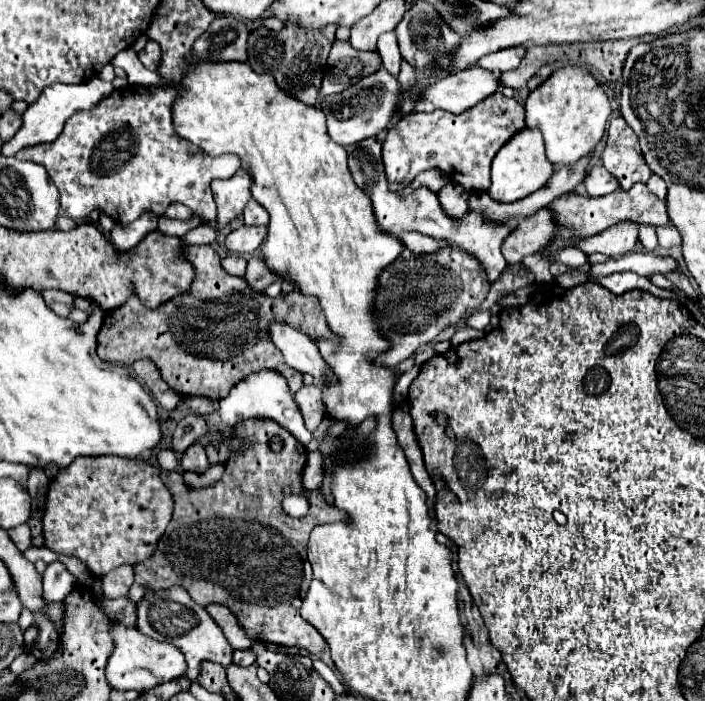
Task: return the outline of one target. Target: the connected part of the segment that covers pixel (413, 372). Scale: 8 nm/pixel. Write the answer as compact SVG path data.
M423 364L414 366L411 370L408 372L402 374L395 387L394 387L394 393L393 398L396 403L402 402L408 395L409 387L412 383L412 381L418 376Z

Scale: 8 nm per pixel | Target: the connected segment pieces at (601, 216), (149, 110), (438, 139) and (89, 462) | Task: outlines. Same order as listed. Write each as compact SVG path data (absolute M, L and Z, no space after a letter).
M645 183L633 185L629 191L617 189L615 193L603 195L603 197L587 197L587 195L563 195L559 199L555 199L549 205L555 211L555 219L561 225L555 241L545 249L549 253L555 253L563 247L571 247L575 243L579 243L581 239L587 239L595 233L601 233L605 229L609 229L611 225L619 223L619 221L635 221L641 225L665 225L669 223L669 215L667 215L667 205L665 201L657 199Z
M129 85L127 89L117 89L115 93L111 93L111 97L105 97L103 101L99 101L99 105L95 105L95 109L91 111L79 111L75 113L73 117L67 119L67 125L63 129L63 133L53 141L53 143L47 143L47 145L35 145L35 147L29 147L29 149L21 149L15 157L17 159L23 159L23 161L33 161L33 163L41 163L45 165L51 181L57 185L59 193L61 193L61 211L65 215L69 215L71 219L83 219L89 211L97 209L99 213L111 217L113 221L121 223L121 225L129 225L131 221L139 219L145 211L151 211L155 213L157 217L161 217L167 207L171 203L183 203L187 207L191 207L195 211L195 215L207 223L213 223L217 219L217 205L213 201L213 193L211 193L211 181L215 179L227 179L227 177L233 177L235 171L241 167L239 163L239 157L209 157L207 153L203 153L201 149L195 149L195 145L191 145L189 141L183 141L183 137L179 137L173 129L173 125L169 125L169 109L171 109L171 101L175 101L175 93L171 93L171 89L167 87L135 87L135 85Z
M501 91L491 93L491 97L485 97L479 105L467 109L465 113L449 113L449 111L433 111L433 113L409 113L407 117L395 121L389 127L389 133L383 141L383 165L385 175L389 181L405 183L413 181L417 173L429 171L429 169L441 169L451 181L463 185L467 191L487 191L491 185L491 161L497 155L497 151L507 143L509 137L513 137L517 131L525 127L525 109L515 101L505 97Z
M115 455L77 457L69 467L61 469L49 485L47 507L43 517L45 547L61 555L73 555L87 563L95 577L107 575L119 565L135 565L151 557L159 537L171 521L173 499L159 479L159 469L147 461L133 461Z

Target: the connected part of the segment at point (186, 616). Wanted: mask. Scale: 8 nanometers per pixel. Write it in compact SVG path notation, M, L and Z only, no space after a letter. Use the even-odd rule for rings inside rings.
M179 585L163 593L155 593L155 591L145 593L145 597L137 603L137 629L139 633L155 641L163 641L179 647L187 661L185 677L189 681L195 681L199 677L203 661L213 661L223 667L231 665L233 647L225 639L223 631L219 629L219 625L215 625L211 615L201 605L195 605L195 601L191 601L185 589L179 589Z

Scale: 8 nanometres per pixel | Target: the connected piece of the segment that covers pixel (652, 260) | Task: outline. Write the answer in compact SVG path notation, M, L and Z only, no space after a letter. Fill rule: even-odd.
M627 253L623 257L609 259L605 263L591 265L591 275L593 277L607 277L617 271L633 271L637 275L651 275L653 271L659 273L675 273L679 269L677 261L673 257L661 257L657 253Z

